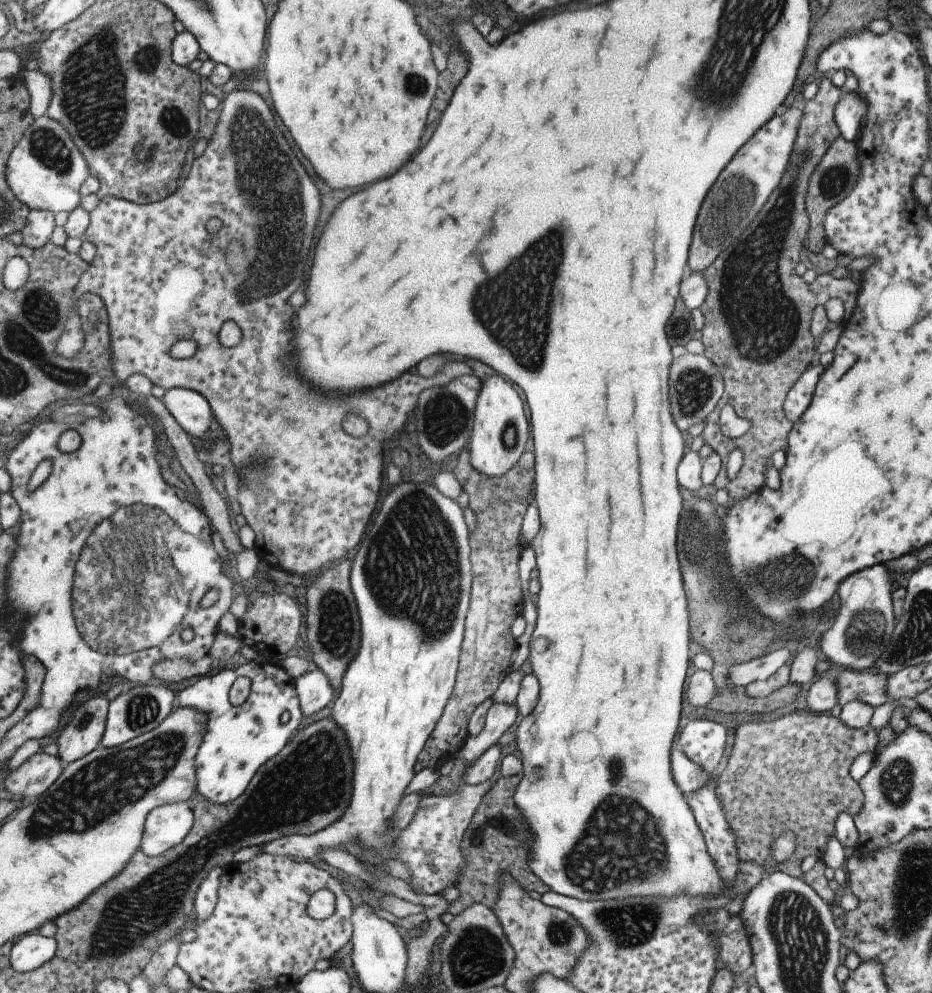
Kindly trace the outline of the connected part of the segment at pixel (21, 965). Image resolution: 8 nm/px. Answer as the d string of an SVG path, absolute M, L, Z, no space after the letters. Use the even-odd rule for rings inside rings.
M37 932L23 935L12 948L10 959L16 971L30 973L49 962L58 951L58 940Z

